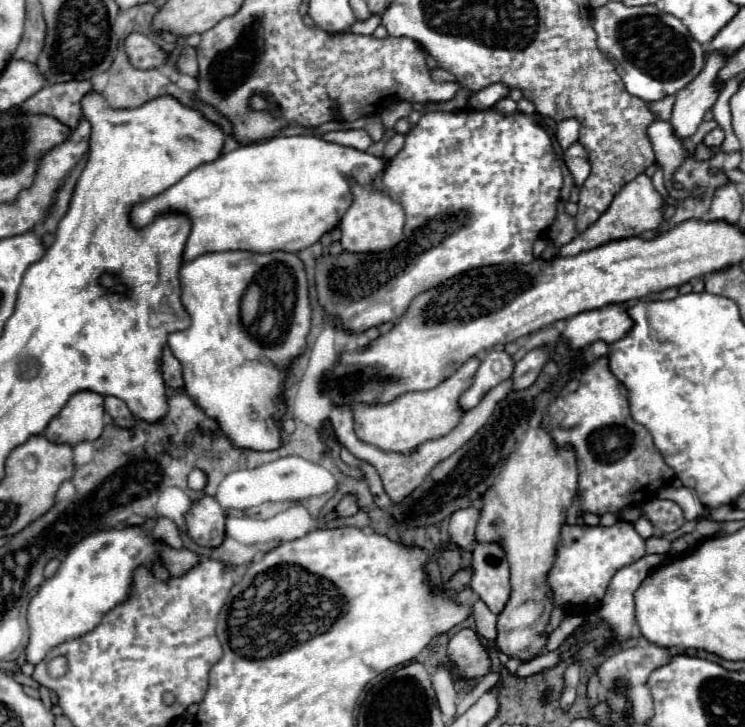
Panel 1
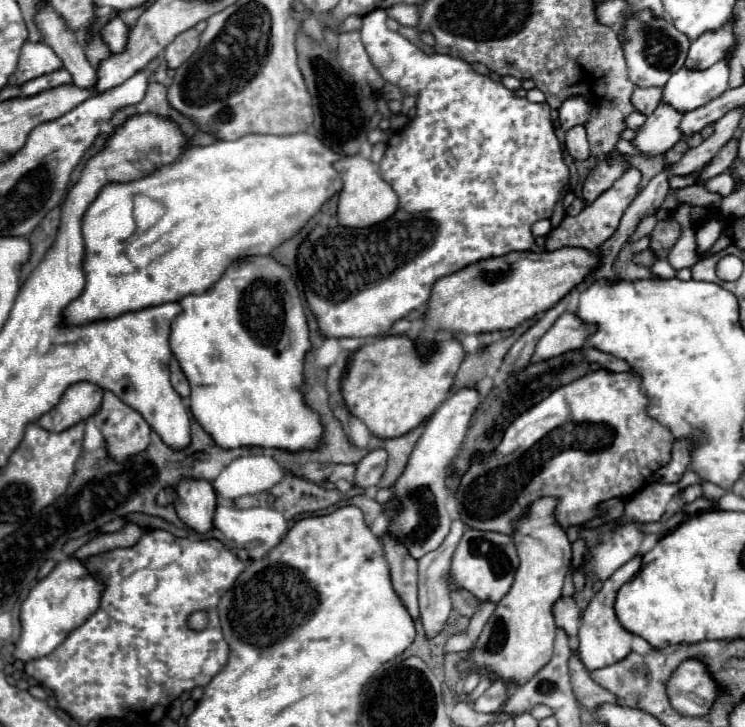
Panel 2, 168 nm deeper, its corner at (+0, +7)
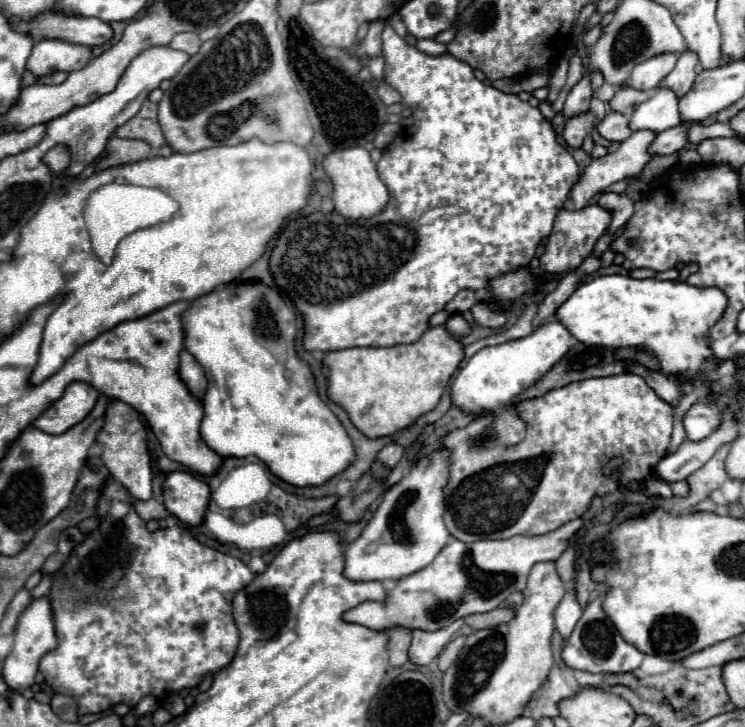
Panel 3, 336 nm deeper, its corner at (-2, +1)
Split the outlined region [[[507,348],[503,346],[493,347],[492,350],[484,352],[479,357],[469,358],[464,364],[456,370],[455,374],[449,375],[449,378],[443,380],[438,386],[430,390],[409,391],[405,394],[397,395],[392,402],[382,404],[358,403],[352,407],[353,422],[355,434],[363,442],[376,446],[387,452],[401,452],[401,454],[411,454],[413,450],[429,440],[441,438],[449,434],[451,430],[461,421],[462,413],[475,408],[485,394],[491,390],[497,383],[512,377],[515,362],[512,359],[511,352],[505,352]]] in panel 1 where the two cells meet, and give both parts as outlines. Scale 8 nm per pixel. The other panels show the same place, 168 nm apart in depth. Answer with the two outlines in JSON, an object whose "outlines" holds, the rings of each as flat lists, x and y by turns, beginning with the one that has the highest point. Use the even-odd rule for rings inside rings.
{"outlines":[[[503,346,493,347,479,356,480,363,470,381,469,387,458,399,459,409,462,413,475,408,485,394,491,390,497,383,512,377,515,362,512,359,511,352,505,352,507,348]],[[479,357,469,358,456,370,455,374,443,380,430,390,409,391,397,395,392,402,382,404,358,403,352,407,355,434,363,442,387,452,411,454,413,450,429,440,449,434,461,421,462,412,458,399,469,387,477,372]]]}

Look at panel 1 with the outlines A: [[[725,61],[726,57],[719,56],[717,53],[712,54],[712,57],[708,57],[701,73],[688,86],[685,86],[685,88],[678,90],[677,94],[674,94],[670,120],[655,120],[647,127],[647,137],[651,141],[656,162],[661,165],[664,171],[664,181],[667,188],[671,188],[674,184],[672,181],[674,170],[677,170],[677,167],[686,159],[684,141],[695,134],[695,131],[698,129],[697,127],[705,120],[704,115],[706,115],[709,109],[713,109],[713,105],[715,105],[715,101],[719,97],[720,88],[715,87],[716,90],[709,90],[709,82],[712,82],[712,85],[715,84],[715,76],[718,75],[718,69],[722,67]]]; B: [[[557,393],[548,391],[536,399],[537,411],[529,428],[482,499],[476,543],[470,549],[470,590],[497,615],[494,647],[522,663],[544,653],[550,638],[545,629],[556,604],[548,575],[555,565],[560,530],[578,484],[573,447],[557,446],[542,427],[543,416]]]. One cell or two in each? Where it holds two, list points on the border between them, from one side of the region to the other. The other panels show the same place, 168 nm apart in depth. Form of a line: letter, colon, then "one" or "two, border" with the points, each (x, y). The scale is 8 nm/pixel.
A: two, border (668, 120), (673, 134), (683, 141)
B: two, border (476, 542), (497, 542), (505, 552), (511, 589), (507, 601), (497, 615)

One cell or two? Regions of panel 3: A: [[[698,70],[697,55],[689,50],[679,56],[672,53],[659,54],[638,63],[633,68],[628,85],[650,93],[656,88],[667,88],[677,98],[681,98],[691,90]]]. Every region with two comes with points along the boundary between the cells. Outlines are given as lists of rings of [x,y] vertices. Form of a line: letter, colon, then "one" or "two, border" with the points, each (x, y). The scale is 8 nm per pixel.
A: two, border (678, 56), (673, 68), (660, 81), (657, 85), (658, 87)

